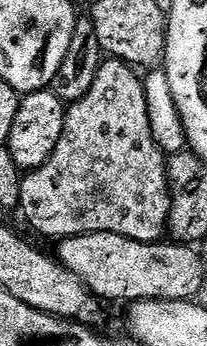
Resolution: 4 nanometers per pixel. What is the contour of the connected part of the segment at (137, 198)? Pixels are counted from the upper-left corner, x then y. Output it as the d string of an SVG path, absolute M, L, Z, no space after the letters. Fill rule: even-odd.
M107 58L97 70L97 79L89 94L67 108L57 150L53 150L45 166L26 173L21 182L18 211L23 212L24 218L41 235L66 238L108 232L150 244L162 241L168 235L171 192L167 189L167 156L154 141L150 129L143 83L140 73L132 65Z

